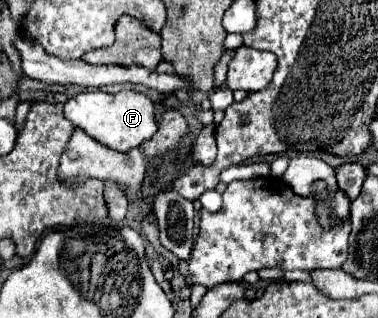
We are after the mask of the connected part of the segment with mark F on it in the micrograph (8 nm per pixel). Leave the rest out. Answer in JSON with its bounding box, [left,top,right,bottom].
[64,91,158,153]

